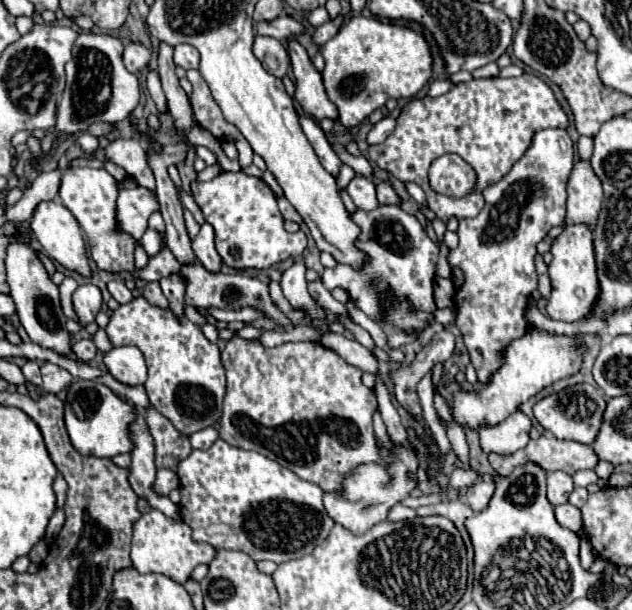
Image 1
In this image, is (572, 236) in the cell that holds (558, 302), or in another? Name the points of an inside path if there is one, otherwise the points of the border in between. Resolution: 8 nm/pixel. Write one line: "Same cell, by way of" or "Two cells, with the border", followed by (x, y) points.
Same cell, by way of (566, 292)

